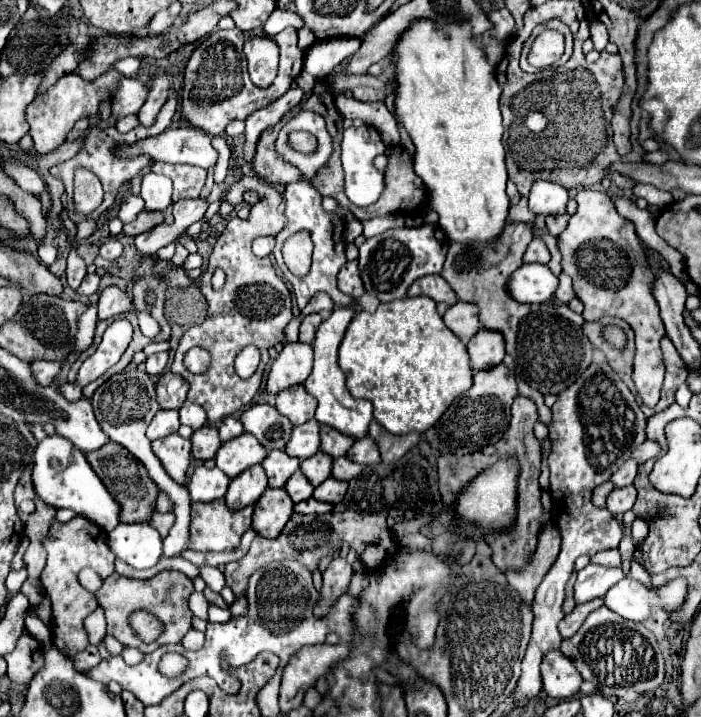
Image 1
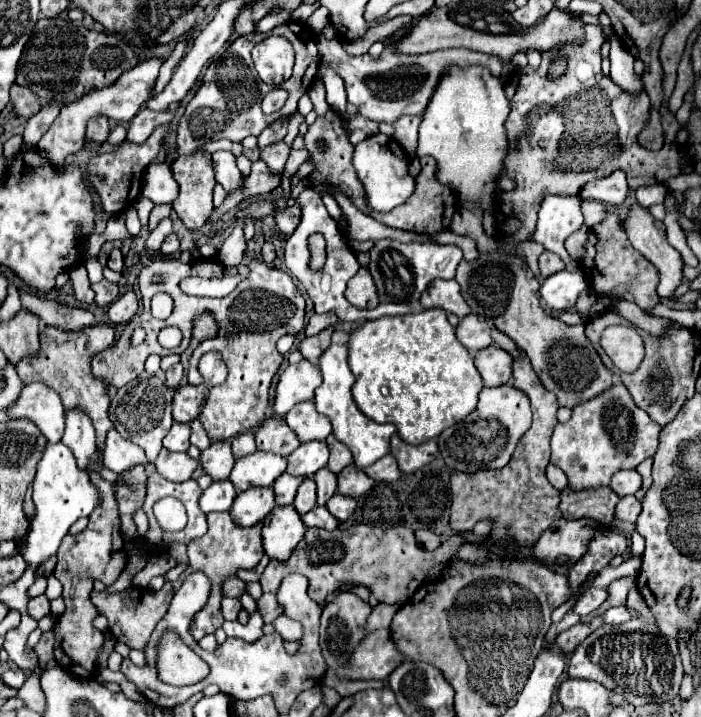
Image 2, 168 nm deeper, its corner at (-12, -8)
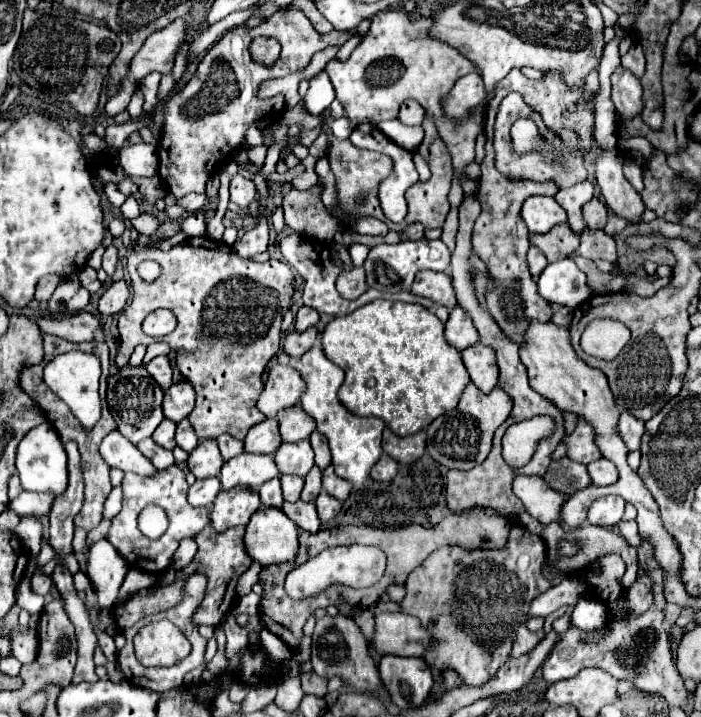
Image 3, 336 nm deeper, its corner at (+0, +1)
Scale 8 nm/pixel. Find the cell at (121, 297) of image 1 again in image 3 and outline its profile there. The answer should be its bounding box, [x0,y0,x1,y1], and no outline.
[98,280,128,316]

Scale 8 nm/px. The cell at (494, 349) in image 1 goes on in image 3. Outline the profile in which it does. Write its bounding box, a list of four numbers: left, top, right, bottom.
[462,344,498,394]

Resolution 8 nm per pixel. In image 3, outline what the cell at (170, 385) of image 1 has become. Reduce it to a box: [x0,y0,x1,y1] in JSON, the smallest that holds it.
[162,380,196,422]

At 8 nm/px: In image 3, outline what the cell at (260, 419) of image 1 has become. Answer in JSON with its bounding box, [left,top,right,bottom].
[244,418,282,454]

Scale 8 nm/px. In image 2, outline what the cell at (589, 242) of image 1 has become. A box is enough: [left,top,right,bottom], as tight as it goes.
[592,213,660,309]

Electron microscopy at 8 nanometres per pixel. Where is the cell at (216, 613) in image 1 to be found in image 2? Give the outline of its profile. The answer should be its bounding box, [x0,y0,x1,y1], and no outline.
[222,597,242,621]

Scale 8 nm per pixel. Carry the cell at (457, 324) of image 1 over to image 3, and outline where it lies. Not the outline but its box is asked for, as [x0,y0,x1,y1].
[446,306,478,352]

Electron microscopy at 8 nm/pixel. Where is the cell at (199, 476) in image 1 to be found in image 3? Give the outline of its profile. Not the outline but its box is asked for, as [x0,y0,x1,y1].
[188,478,220,506]

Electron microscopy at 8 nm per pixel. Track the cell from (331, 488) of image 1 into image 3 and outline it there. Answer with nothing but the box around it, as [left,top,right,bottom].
[314,492,342,522]

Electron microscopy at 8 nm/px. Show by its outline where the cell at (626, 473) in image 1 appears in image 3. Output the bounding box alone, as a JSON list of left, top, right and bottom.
[588,458,618,486]

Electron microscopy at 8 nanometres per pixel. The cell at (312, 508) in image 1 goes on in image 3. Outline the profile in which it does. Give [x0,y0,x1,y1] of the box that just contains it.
[282,502,320,532]

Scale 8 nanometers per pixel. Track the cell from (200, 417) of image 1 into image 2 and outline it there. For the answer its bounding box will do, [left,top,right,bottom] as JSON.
[190,421,210,451]

